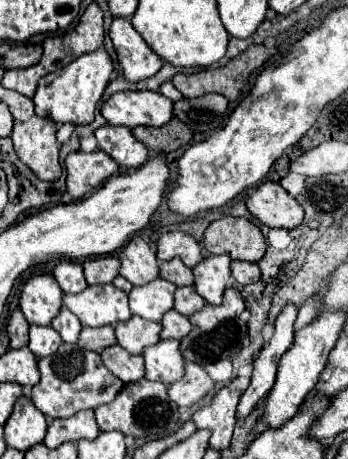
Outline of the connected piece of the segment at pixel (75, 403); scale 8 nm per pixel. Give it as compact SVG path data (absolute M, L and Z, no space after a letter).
M62 344L56 354L40 358L38 370L40 384L32 388L30 398L48 420L70 418L80 410L94 410L102 404L110 404L124 386L124 382L104 366L98 352L90 352L78 344Z

